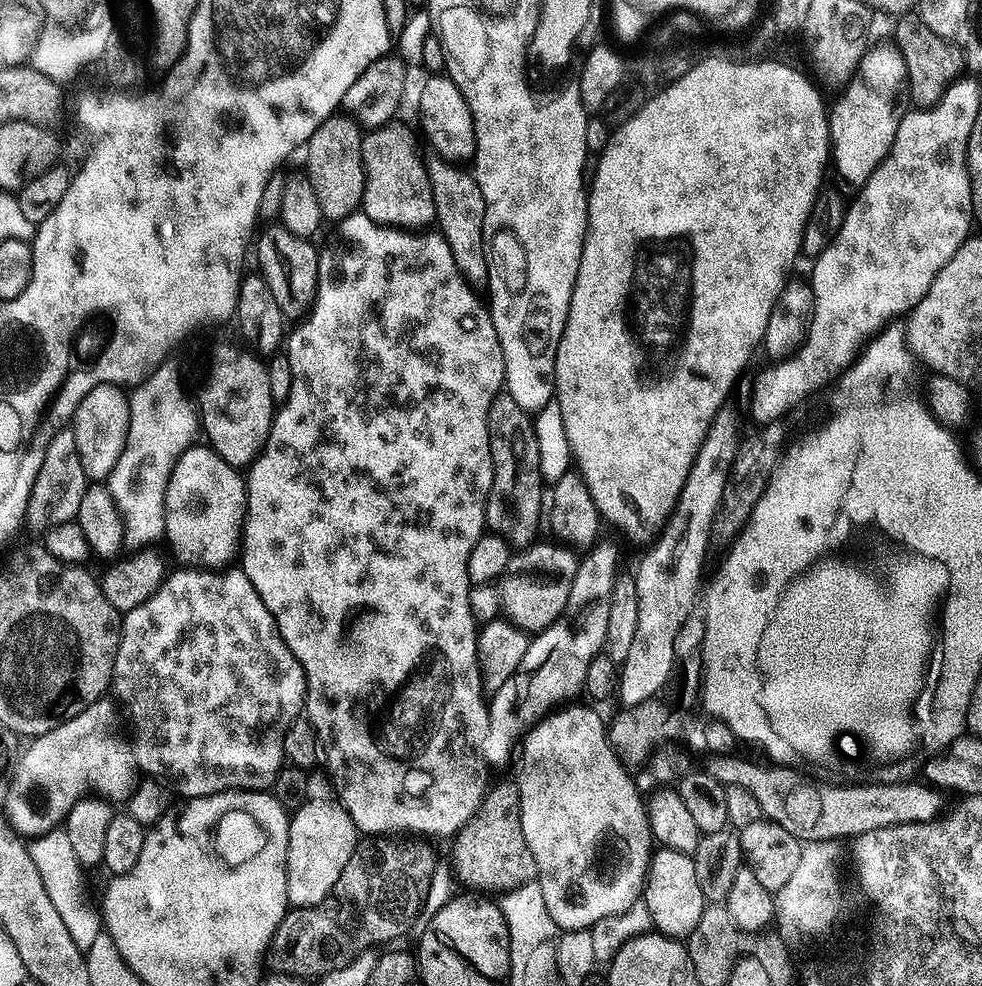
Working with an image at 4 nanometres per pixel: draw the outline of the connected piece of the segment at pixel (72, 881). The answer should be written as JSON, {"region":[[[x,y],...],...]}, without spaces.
{"region":[[[63,830],[47,832],[45,836],[35,837],[27,845],[30,858],[34,858],[34,866],[38,866],[38,875],[42,877],[42,886],[46,886],[46,894],[50,894],[50,902],[54,902],[54,910],[66,922],[66,930],[70,930],[70,938],[79,948],[87,949],[94,943],[94,938],[102,930],[102,916],[94,905],[88,901],[88,892],[84,889],[85,869],[74,855],[74,845]]]}

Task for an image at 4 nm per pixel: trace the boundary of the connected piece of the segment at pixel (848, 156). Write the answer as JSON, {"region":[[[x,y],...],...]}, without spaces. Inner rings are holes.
{"region":[[[876,42],[869,47],[860,59],[856,74],[849,84],[845,84],[840,96],[831,102],[828,112],[828,139],[830,141],[830,160],[836,164],[836,172],[848,184],[865,184],[874,170],[886,158],[902,115],[896,109],[900,92],[905,91],[908,83],[906,62],[892,42]]]}

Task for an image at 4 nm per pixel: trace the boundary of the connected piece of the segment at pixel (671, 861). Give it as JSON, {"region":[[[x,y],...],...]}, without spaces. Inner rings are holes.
{"region":[[[657,847],[652,853],[642,899],[650,910],[652,927],[659,935],[671,936],[679,941],[689,936],[694,926],[698,926],[698,918],[702,918],[706,907],[702,886],[698,886],[698,870],[692,856],[687,852]]]}

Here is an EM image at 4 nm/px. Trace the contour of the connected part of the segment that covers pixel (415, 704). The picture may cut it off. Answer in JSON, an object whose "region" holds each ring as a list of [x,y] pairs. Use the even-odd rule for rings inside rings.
{"region":[[[357,210],[357,211],[354,211],[354,212],[351,212],[351,214],[350,214],[350,215],[349,215],[349,216],[347,216],[347,218],[345,218],[345,219],[344,219],[344,220],[341,220],[341,221],[339,221],[339,223],[337,223],[337,224],[336,224],[336,225],[335,225],[335,228],[336,228],[336,233],[334,233],[334,234],[333,234],[333,236],[332,236],[332,241],[330,241],[330,242],[329,242],[329,244],[328,244],[328,245],[326,245],[326,246],[325,246],[325,248],[323,248],[323,247],[321,247],[321,248],[320,248],[320,249],[319,249],[319,254],[320,254],[320,261],[319,261],[319,262],[318,262],[318,286],[317,286],[317,287],[316,287],[316,301],[314,301],[314,302],[313,302],[313,303],[312,303],[312,310],[311,310],[311,312],[309,312],[309,313],[308,313],[308,315],[307,315],[307,316],[305,316],[305,317],[303,317],[303,319],[301,319],[301,320],[300,320],[300,321],[299,321],[299,323],[297,323],[297,324],[296,324],[296,325],[295,325],[295,327],[293,327],[293,328],[296,328],[296,327],[297,327],[297,328],[296,328],[296,329],[294,329],[294,330],[293,330],[293,332],[292,332],[292,329],[291,329],[291,331],[289,331],[289,332],[288,332],[288,333],[287,333],[287,336],[286,336],[286,355],[287,355],[287,358],[288,358],[288,361],[289,361],[289,362],[290,362],[290,374],[294,374],[294,382],[290,382],[290,394],[289,394],[289,395],[288,395],[288,397],[287,397],[287,398],[286,398],[286,402],[285,402],[285,403],[284,403],[284,404],[281,404],[281,405],[279,405],[279,407],[277,407],[277,408],[276,408],[276,409],[275,409],[275,412],[274,412],[274,415],[273,415],[273,418],[272,418],[272,425],[271,425],[271,426],[270,426],[270,430],[269,430],[269,431],[268,431],[268,437],[267,437],[267,438],[266,438],[266,442],[265,442],[265,443],[264,443],[264,449],[262,449],[262,451],[261,451],[261,452],[260,452],[260,453],[259,453],[259,454],[258,454],[258,455],[257,455],[257,456],[256,456],[256,458],[255,458],[255,460],[253,460],[253,461],[252,461],[252,463],[251,463],[251,465],[250,465],[250,467],[249,467],[249,468],[248,468],[248,469],[247,469],[247,472],[246,472],[246,483],[247,483],[247,486],[248,486],[248,513],[247,513],[247,515],[245,515],[245,516],[244,516],[244,539],[243,539],[243,541],[242,541],[242,551],[241,551],[241,552],[240,552],[240,553],[239,553],[239,556],[238,556],[238,564],[239,564],[239,567],[240,567],[240,568],[241,568],[241,569],[242,569],[242,571],[244,571],[244,573],[245,573],[245,574],[246,574],[246,578],[250,578],[250,582],[251,582],[251,583],[252,583],[252,585],[253,585],[253,586],[254,586],[254,590],[258,590],[258,594],[259,594],[259,595],[260,595],[260,597],[261,597],[261,598],[262,598],[262,602],[266,602],[266,610],[270,610],[270,614],[271,614],[271,615],[272,615],[272,617],[274,617],[274,619],[276,619],[276,625],[277,625],[277,626],[278,626],[278,628],[279,628],[279,630],[280,630],[280,633],[281,633],[281,634],[282,634],[282,636],[283,636],[283,638],[284,638],[284,641],[285,641],[285,642],[286,642],[286,644],[287,644],[287,645],[288,645],[288,646],[290,646],[290,650],[291,650],[291,651],[292,651],[292,653],[293,653],[293,654],[294,654],[294,656],[295,656],[295,657],[296,657],[296,658],[298,658],[298,660],[299,660],[299,662],[300,662],[300,665],[301,665],[301,666],[302,666],[302,668],[303,668],[303,670],[304,670],[304,673],[305,673],[305,674],[306,674],[306,686],[307,686],[307,687],[308,687],[308,693],[307,693],[307,694],[306,694],[306,698],[305,698],[305,699],[304,699],[304,712],[305,712],[305,713],[306,713],[306,718],[307,718],[307,720],[309,720],[309,721],[310,721],[310,722],[311,722],[311,724],[313,724],[313,726],[314,726],[314,727],[315,727],[315,728],[316,728],[316,733],[317,733],[317,734],[318,734],[318,735],[319,735],[319,736],[320,736],[320,739],[321,739],[321,740],[323,740],[323,741],[325,741],[325,742],[327,742],[327,743],[328,743],[328,744],[329,744],[329,745],[330,745],[330,747],[329,747],[329,748],[328,748],[328,749],[327,749],[327,752],[326,752],[326,768],[329,768],[329,770],[330,770],[330,771],[332,771],[332,780],[333,780],[333,782],[334,782],[334,783],[336,783],[336,792],[337,792],[337,794],[336,794],[336,793],[335,793],[335,795],[336,795],[336,796],[337,796],[337,797],[338,797],[338,798],[339,798],[339,801],[340,801],[340,802],[341,802],[341,803],[342,803],[342,804],[343,804],[343,805],[344,805],[344,807],[345,807],[345,808],[346,808],[346,809],[347,809],[347,811],[348,811],[348,813],[349,813],[349,814],[350,814],[350,816],[351,816],[351,818],[352,818],[352,820],[353,820],[353,821],[354,821],[354,823],[355,823],[355,824],[356,824],[356,831],[357,831],[357,833],[360,833],[360,834],[364,834],[364,832],[400,832],[400,831],[402,831],[402,830],[403,830],[403,828],[405,828],[405,830],[406,830],[406,831],[408,831],[408,832],[412,832],[412,833],[408,833],[408,834],[419,834],[419,835],[420,835],[420,836],[421,836],[421,837],[424,837],[424,838],[432,838],[432,837],[428,837],[428,836],[448,836],[448,837],[447,837],[447,838],[452,838],[452,837],[455,837],[455,835],[456,835],[456,833],[457,833],[457,832],[459,832],[459,831],[460,831],[460,828],[461,828],[461,827],[462,827],[462,825],[464,825],[464,824],[465,824],[465,823],[466,823],[466,822],[467,822],[467,821],[468,821],[468,819],[469,819],[469,818],[470,818],[470,817],[472,817],[472,816],[473,816],[473,814],[475,814],[475,813],[476,813],[476,811],[477,811],[477,810],[478,810],[478,806],[479,806],[479,805],[480,805],[480,803],[482,803],[482,801],[483,801],[483,800],[484,800],[484,793],[485,793],[485,792],[487,792],[487,791],[488,791],[488,789],[489,789],[489,787],[490,787],[490,779],[489,779],[489,780],[488,780],[488,775],[490,775],[490,769],[489,769],[489,767],[488,767],[488,765],[487,765],[487,764],[485,764],[485,762],[484,762],[484,757],[483,757],[483,755],[482,755],[482,741],[483,741],[483,739],[484,739],[484,737],[485,737],[485,736],[487,736],[487,735],[488,735],[488,707],[489,707],[489,705],[490,705],[490,704],[489,704],[489,701],[488,701],[488,700],[487,700],[487,699],[486,699],[486,693],[485,693],[485,691],[484,691],[484,687],[483,687],[483,686],[482,686],[482,682],[481,682],[481,681],[480,681],[480,663],[479,663],[479,662],[478,662],[478,658],[477,658],[477,657],[476,657],[476,638],[477,638],[477,635],[478,635],[478,625],[477,625],[477,623],[476,623],[476,620],[475,620],[475,618],[474,618],[474,617],[473,617],[473,616],[472,616],[472,615],[471,615],[471,614],[470,614],[470,598],[469,598],[469,597],[468,597],[468,590],[469,590],[469,588],[471,588],[471,587],[472,587],[472,583],[471,583],[471,582],[470,582],[470,578],[469,578],[469,577],[468,577],[468,563],[469,563],[469,562],[470,562],[470,550],[474,550],[474,542],[478,542],[478,538],[479,538],[479,537],[480,537],[480,536],[482,536],[482,535],[484,535],[484,533],[485,533],[485,531],[486,531],[486,525],[485,525],[485,522],[484,522],[484,511],[485,511],[485,510],[486,510],[486,502],[487,502],[487,501],[488,501],[488,495],[489,495],[489,494],[490,494],[490,486],[491,486],[491,485],[492,485],[492,479],[493,479],[493,478],[494,478],[494,470],[493,470],[493,469],[492,469],[492,455],[491,455],[491,454],[490,454],[490,430],[489,430],[489,429],[488,429],[488,411],[489,411],[489,410],[490,410],[490,402],[491,402],[491,401],[492,401],[492,397],[494,397],[494,396],[496,396],[496,395],[497,395],[497,394],[499,394],[499,392],[501,392],[501,391],[502,391],[502,389],[503,389],[503,388],[504,388],[504,359],[503,359],[503,358],[502,358],[502,346],[501,346],[501,345],[500,345],[500,343],[499,343],[499,342],[498,342],[498,330],[494,330],[494,322],[493,322],[493,321],[492,321],[492,314],[491,314],[491,311],[490,311],[490,308],[489,308],[489,305],[488,305],[488,304],[487,304],[487,303],[485,303],[485,301],[484,301],[484,300],[483,300],[483,299],[481,299],[481,300],[482,300],[482,301],[480,301],[480,300],[479,300],[479,298],[478,298],[478,297],[476,297],[476,296],[479,296],[479,295],[478,295],[478,292],[477,292],[477,289],[474,289],[474,288],[471,288],[471,286],[470,286],[470,285],[468,285],[468,283],[466,283],[466,281],[465,281],[465,280],[464,280],[464,279],[463,279],[463,278],[462,278],[462,274],[461,274],[461,273],[460,273],[460,271],[459,271],[459,270],[458,270],[458,266],[457,266],[457,265],[456,265],[456,263],[455,263],[455,262],[454,262],[454,254],[450,254],[450,246],[449,246],[449,245],[448,245],[448,244],[447,244],[447,243],[446,243],[446,241],[444,241],[444,238],[443,238],[443,236],[441,236],[441,235],[440,235],[440,233],[439,233],[439,231],[436,231],[436,230],[405,230],[405,229],[403,229],[403,228],[393,228],[393,227],[391,227],[391,226],[389,226],[389,225],[386,225],[386,224],[376,224],[376,223],[375,223],[375,222],[373,222],[373,221],[372,221],[372,220],[371,220],[371,218],[370,218],[370,217],[369,217],[369,216],[368,216],[368,215],[366,215],[366,213],[364,213],[364,211],[363,211],[363,210]]]}

